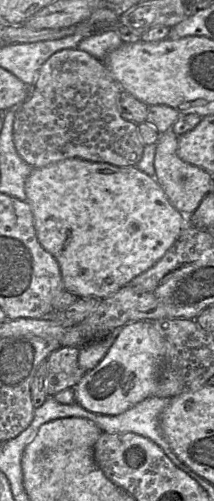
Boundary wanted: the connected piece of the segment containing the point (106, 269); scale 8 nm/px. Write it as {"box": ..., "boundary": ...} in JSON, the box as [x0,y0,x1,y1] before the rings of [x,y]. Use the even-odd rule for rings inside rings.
{"box":[25,158,187,300],"boundary":[[[69,158],[32,169],[25,182],[36,236],[41,246],[58,262],[66,291],[78,298],[103,300],[154,267],[176,242],[187,217],[169,201],[154,177],[134,167]]]}

